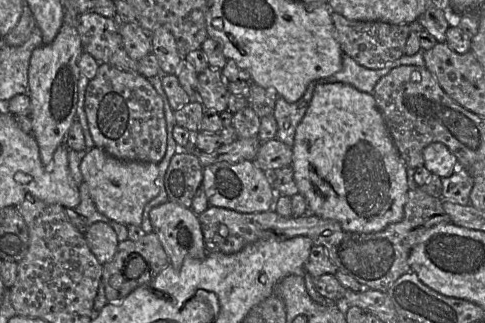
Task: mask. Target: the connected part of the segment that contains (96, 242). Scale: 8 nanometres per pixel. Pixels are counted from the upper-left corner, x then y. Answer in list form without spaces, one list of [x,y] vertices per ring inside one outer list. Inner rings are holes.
[[[104,222],[92,223],[84,236],[89,249],[101,265],[111,261],[119,244],[111,226]]]

